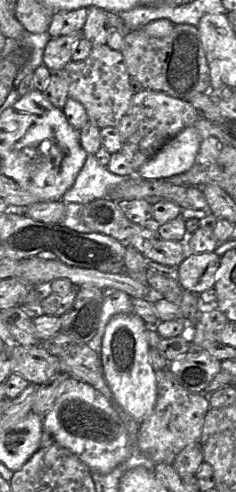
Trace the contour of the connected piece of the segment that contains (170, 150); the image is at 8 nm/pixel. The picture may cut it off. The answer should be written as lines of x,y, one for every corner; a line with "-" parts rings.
186,127
141,166
136,176
145,180
157,180
185,173
193,166
199,147
200,136
196,127

